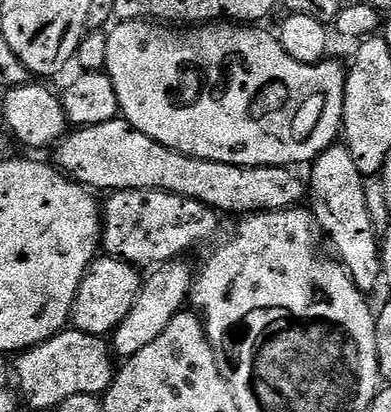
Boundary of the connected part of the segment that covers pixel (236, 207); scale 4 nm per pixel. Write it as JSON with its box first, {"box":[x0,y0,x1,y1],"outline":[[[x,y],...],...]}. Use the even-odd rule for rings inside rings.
{"box":[57,117,304,215],"outline":[[[120,117],[74,132],[57,146],[57,164],[73,180],[94,191],[166,190],[193,198],[220,213],[240,213],[236,215],[276,212],[303,202],[304,185],[294,174],[297,172],[287,166],[240,166],[186,156],[150,139]]]}

